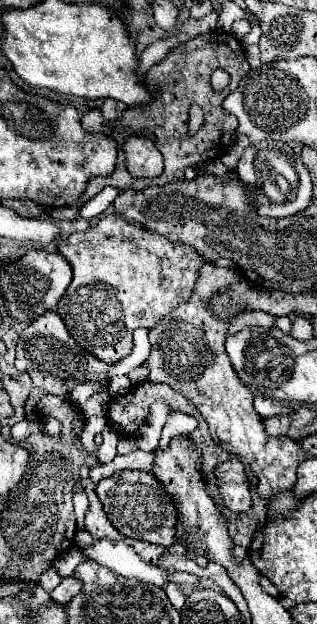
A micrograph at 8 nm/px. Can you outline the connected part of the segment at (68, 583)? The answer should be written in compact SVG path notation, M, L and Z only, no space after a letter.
M67 576L61 580L61 584L51 592L51 600L59 606L65 606L75 594L81 590L81 582L77 582L73 576Z

